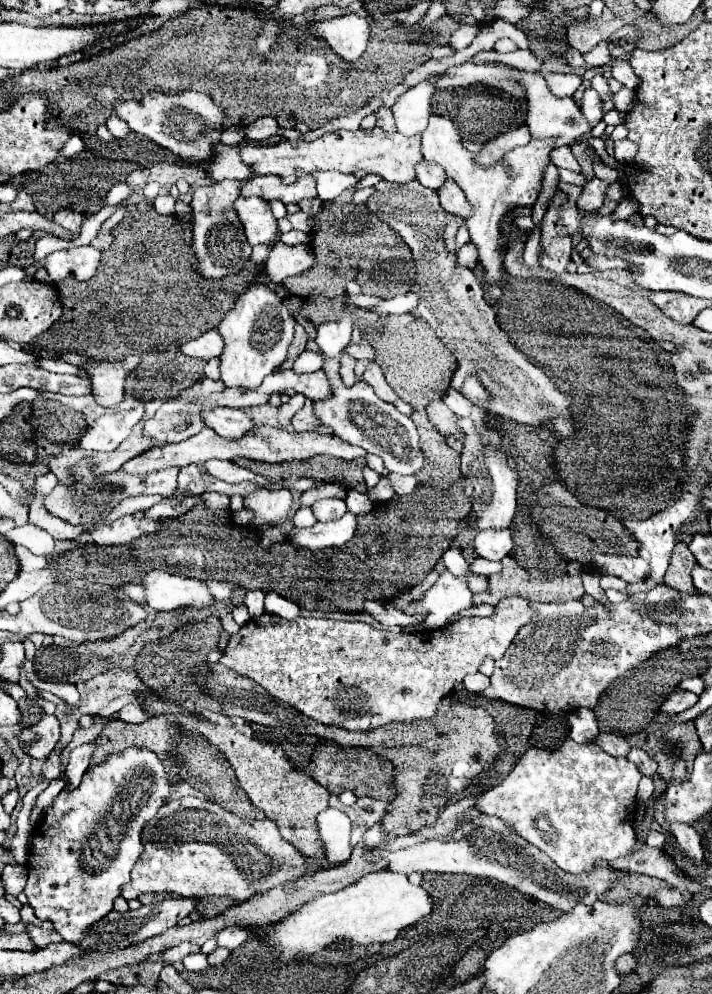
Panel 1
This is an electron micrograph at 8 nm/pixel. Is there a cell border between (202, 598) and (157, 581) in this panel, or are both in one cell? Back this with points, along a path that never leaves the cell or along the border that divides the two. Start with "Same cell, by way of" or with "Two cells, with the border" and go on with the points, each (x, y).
Same cell, by way of (180, 592)

